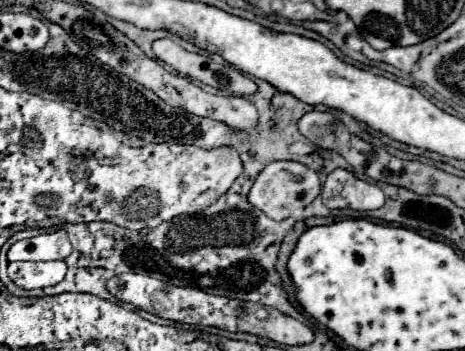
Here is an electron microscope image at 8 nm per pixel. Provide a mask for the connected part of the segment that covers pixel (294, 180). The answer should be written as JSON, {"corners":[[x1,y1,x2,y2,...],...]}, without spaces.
{"corners":[[274,161,270,163,256,179,252,187,252,205,260,211,264,211,274,221,282,221,290,217,296,209,304,209,310,205,321,192,321,181,312,169,308,169,302,163,296,161]]}

